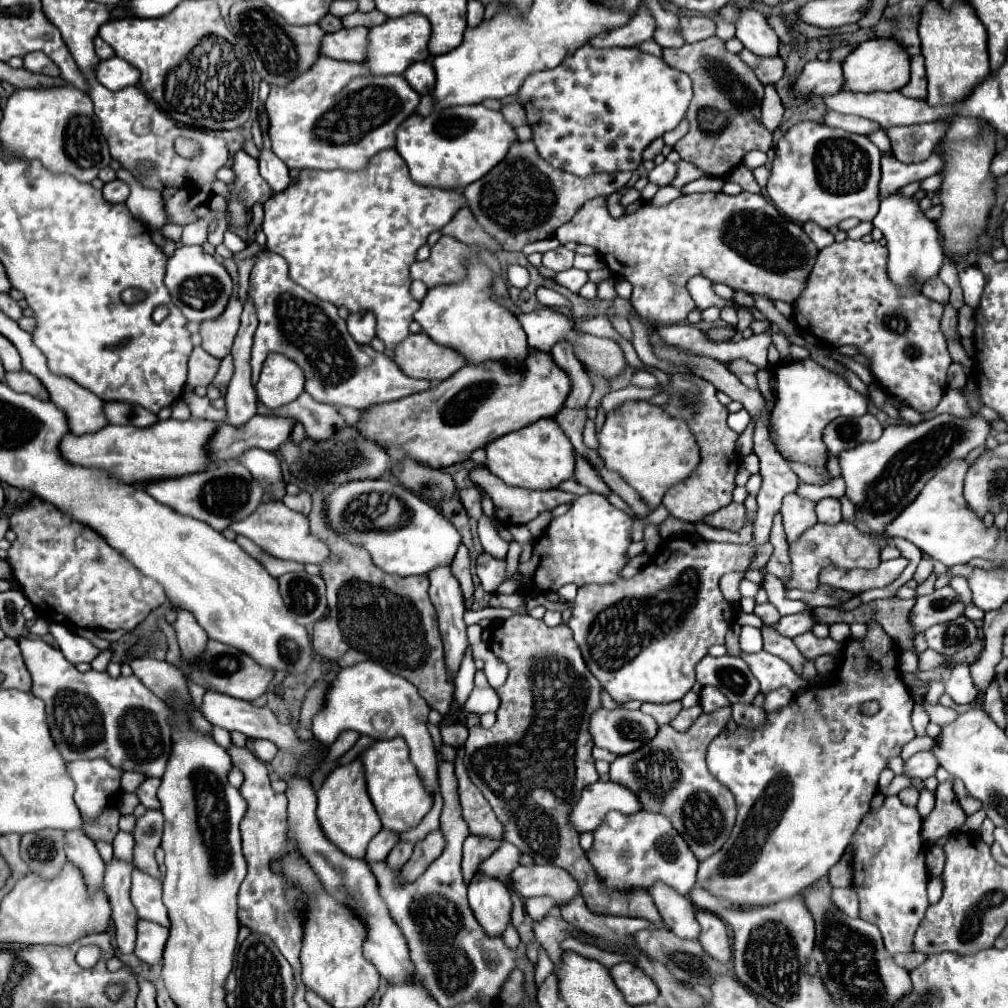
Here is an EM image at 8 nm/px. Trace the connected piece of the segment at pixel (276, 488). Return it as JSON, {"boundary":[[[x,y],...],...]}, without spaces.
{"boundary":[[[249,449],[247,453],[243,453],[239,461],[265,487],[265,491],[275,495],[275,499],[281,499],[285,495],[285,483],[281,479],[279,459],[273,453],[263,449]]]}

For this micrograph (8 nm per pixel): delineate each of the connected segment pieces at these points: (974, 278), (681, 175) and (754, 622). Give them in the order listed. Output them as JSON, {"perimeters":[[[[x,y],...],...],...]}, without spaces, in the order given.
{"perimeters":[[[[969,265],[969,267],[959,271],[959,283],[961,283],[961,289],[963,289],[965,303],[975,307],[979,303],[979,297],[981,297],[981,291],[983,291],[983,283],[985,283],[983,273],[975,265]]],[[[677,163],[677,169],[679,169],[677,171],[677,177],[671,183],[673,187],[683,187],[683,185],[687,185],[687,183],[699,179],[699,177],[705,177],[705,173],[703,171],[697,171],[697,167],[693,167],[691,163]]],[[[739,611],[737,617],[735,617],[735,621],[739,625],[751,625],[751,627],[761,627],[763,625],[763,621],[755,613],[745,613],[745,611]]]]}

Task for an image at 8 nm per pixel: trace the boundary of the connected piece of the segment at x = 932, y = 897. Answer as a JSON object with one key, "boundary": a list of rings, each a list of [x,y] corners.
{"boundary":[[[931,879],[927,885],[927,895],[929,895],[929,903],[937,903],[941,899],[941,879]]]}

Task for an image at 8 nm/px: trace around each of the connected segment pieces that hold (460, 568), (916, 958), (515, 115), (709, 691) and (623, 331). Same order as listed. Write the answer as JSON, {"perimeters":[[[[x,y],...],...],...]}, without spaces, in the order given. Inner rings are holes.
{"perimeters":[[[[459,545],[459,551],[451,563],[451,571],[457,577],[457,581],[461,583],[463,589],[463,597],[467,607],[471,605],[471,597],[473,597],[473,577],[471,577],[471,561],[469,561],[469,551],[465,545]]],[[[909,951],[909,953],[897,953],[897,955],[895,955],[895,963],[901,965],[901,967],[905,967],[907,971],[915,969],[915,967],[921,965],[925,959],[927,959],[927,955],[915,953],[915,951]]],[[[513,103],[513,105],[505,105],[501,109],[501,113],[505,115],[505,119],[513,125],[513,127],[521,127],[521,125],[527,125],[527,115],[523,111],[523,107],[519,103]]],[[[703,687],[703,691],[701,691],[701,707],[703,707],[705,713],[717,711],[717,709],[727,707],[727,705],[731,705],[731,703],[729,703],[729,699],[725,699],[725,695],[719,689]]],[[[613,315],[613,317],[611,317],[611,325],[613,325],[613,329],[615,329],[621,337],[631,339],[631,325],[629,325],[629,321],[627,321],[625,317]]]]}

